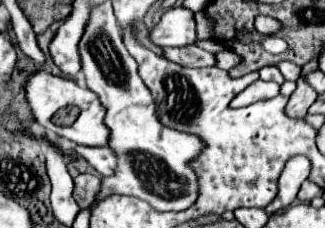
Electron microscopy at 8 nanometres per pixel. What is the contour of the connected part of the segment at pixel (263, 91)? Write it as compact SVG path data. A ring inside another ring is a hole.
M256 80L254 84L250 84L248 88L244 88L234 100L232 100L232 108L240 108L240 106L248 106L252 102L264 100L264 98L274 98L280 94L280 86L276 82L262 82Z

